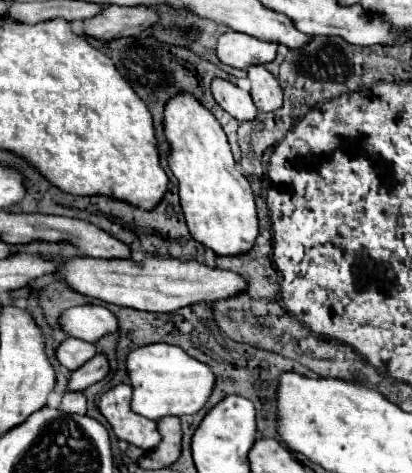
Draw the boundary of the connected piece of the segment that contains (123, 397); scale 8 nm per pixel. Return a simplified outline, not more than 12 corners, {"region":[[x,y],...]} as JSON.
{"region":[[132,386],[102,394],[98,408],[120,440],[152,450],[156,422],[130,410]]}

